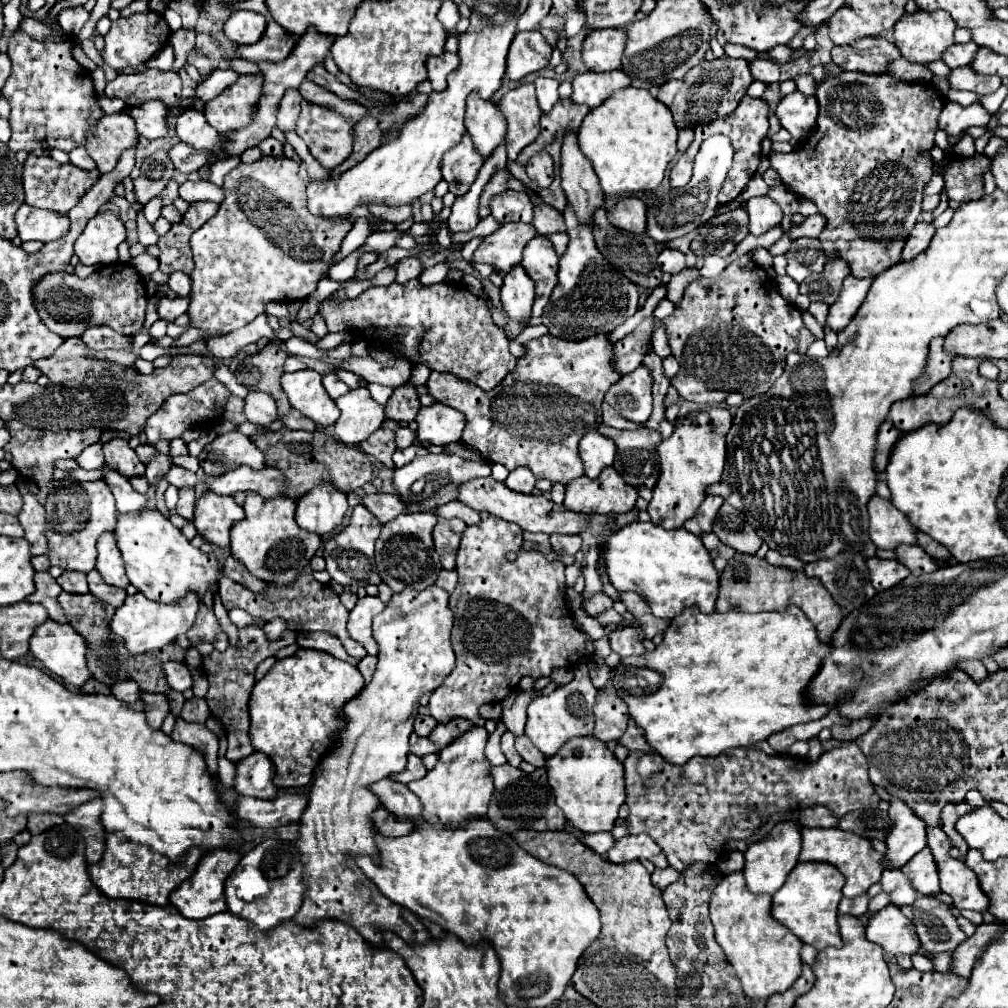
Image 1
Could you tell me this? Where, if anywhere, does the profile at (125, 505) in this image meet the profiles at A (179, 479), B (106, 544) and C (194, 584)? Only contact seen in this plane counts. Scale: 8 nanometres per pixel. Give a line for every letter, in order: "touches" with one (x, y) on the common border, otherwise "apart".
A: apart
B: apart
C: touches (132, 513)

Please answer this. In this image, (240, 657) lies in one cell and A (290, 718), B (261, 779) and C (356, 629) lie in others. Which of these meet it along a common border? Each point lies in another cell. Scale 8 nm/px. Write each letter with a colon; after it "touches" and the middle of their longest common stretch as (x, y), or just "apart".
A: touches (249, 718)
B: touches (245, 757)
C: apart

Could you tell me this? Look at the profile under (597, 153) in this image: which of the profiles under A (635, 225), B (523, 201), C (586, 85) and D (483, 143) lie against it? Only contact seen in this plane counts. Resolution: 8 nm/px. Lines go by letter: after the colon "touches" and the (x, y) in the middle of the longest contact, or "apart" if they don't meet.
A: touches (627, 196)
B: apart
C: touches (610, 95)
D: apart

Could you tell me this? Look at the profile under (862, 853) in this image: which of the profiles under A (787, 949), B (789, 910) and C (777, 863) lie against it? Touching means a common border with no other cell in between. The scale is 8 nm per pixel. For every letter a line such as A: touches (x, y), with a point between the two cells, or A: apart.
A: apart
B: touches (831, 865)
C: touches (800, 844)

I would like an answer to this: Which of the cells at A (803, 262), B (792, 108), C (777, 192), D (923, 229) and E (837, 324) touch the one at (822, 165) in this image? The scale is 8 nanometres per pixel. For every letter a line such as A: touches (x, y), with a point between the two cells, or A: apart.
A: touches (821, 248)
B: touches (817, 104)
C: touches (788, 188)
D: touches (904, 239)
E: touches (860, 277)

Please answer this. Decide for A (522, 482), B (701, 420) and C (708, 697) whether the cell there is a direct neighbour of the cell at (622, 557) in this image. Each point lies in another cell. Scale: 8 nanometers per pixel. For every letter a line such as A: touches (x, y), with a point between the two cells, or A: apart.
A: apart
B: touches (665, 527)
C: touches (697, 607)

